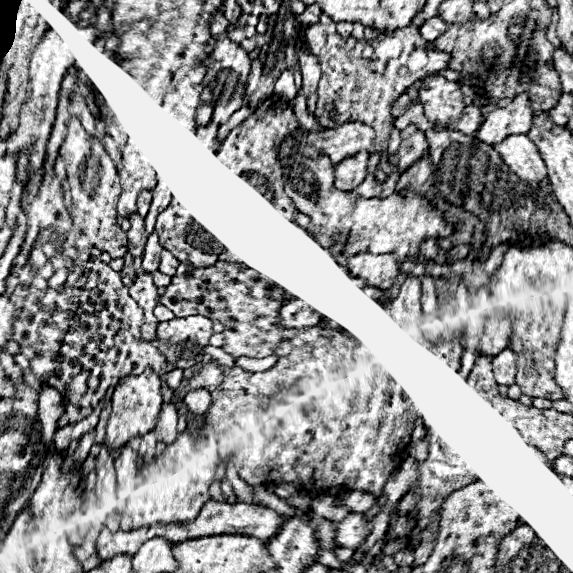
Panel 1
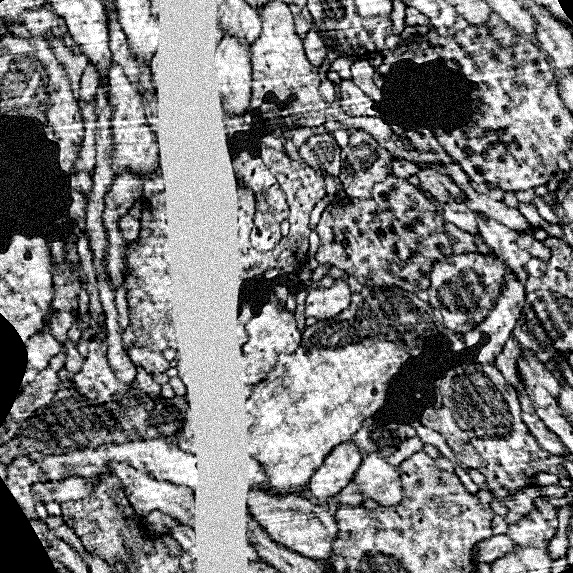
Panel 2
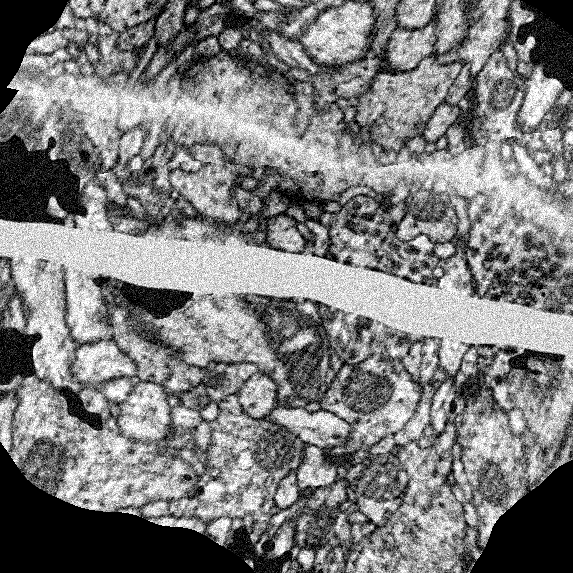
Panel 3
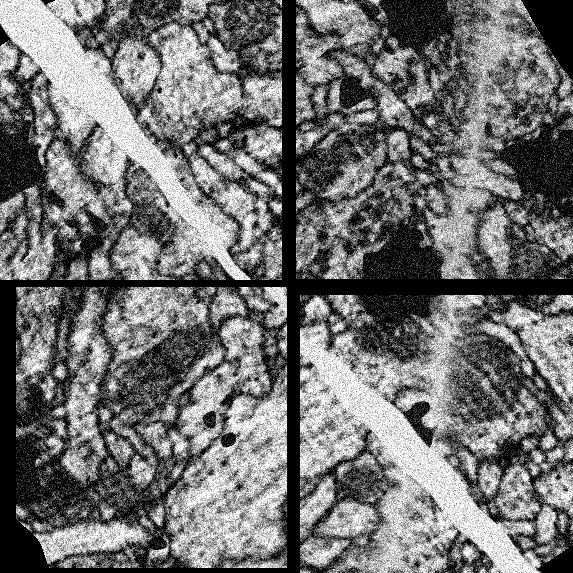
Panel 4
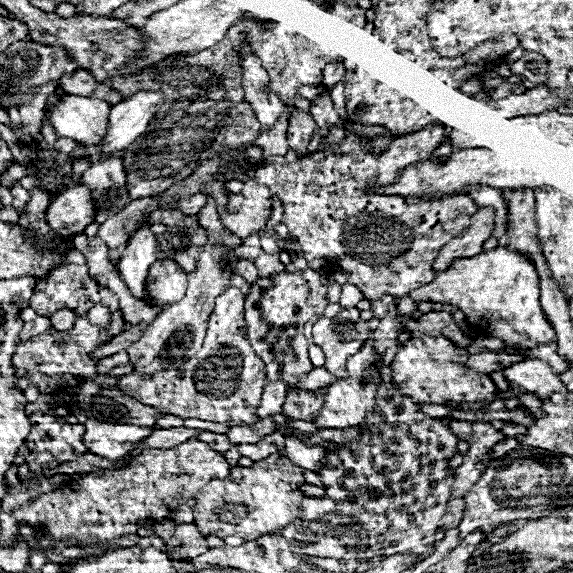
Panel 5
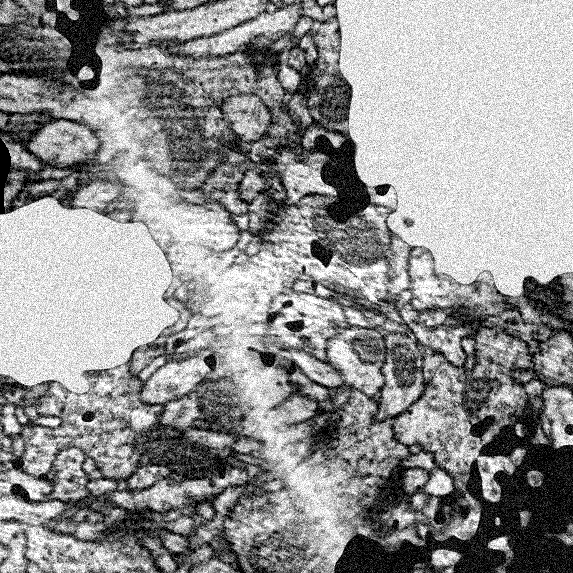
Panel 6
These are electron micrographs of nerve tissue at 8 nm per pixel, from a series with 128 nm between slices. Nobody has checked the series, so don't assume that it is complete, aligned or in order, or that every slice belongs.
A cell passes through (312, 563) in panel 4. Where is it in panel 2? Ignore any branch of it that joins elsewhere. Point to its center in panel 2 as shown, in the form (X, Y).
(353, 494)

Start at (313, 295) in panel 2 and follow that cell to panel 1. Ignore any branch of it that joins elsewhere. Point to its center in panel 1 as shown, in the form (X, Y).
(381, 271)

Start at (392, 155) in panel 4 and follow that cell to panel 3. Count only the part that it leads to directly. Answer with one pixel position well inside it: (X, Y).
(443, 251)

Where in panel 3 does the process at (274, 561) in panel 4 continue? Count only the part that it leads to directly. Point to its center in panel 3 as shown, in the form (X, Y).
(48, 345)

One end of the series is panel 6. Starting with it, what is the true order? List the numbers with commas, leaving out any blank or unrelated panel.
6, 5, 1, 3, 2, 4

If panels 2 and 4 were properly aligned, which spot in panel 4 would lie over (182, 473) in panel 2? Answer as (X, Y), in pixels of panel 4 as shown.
(175, 546)

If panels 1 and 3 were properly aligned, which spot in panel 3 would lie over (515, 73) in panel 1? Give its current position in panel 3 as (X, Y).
(55, 431)

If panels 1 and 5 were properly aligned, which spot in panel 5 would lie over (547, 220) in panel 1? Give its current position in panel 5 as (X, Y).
(218, 61)

